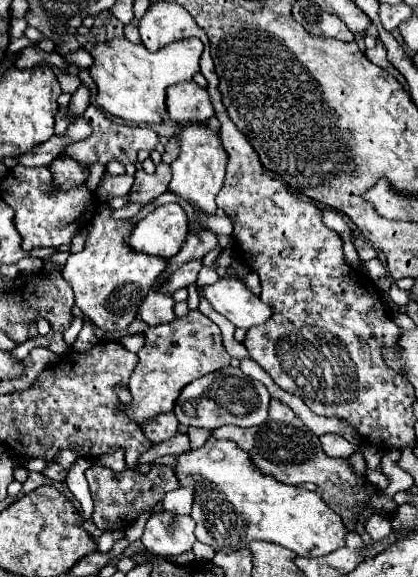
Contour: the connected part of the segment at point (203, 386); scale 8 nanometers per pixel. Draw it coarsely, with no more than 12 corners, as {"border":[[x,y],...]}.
{"border":[[239,367],[185,385],[173,413],[187,427],[249,429],[271,395]]}

